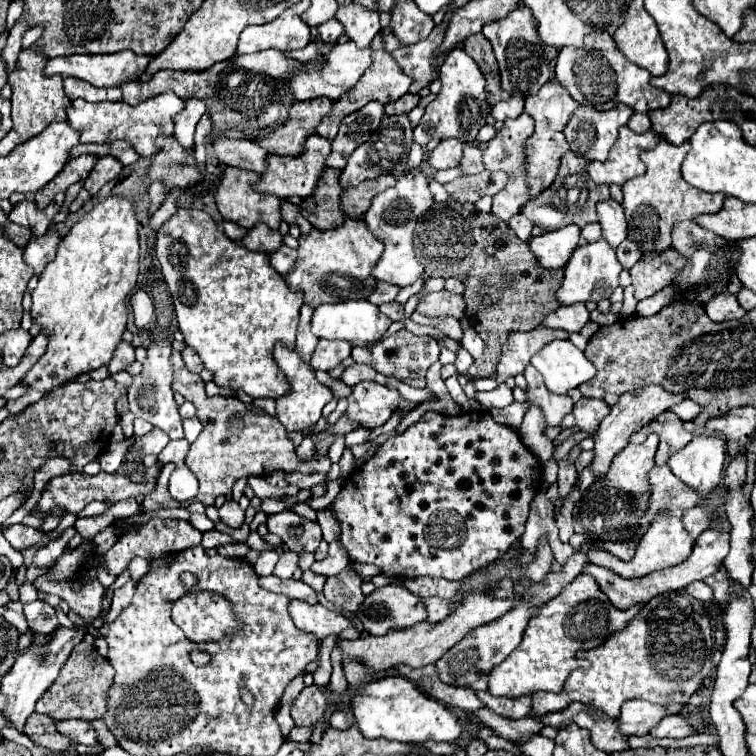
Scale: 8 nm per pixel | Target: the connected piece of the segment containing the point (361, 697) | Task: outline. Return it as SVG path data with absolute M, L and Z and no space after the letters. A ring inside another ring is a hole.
M385 676L365 684L351 696L351 712L365 738L387 738L397 742L455 742L461 734L461 726L451 710L403 676Z

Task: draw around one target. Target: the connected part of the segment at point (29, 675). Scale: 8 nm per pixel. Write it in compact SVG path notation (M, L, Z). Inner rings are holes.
M59 626L59 628L55 630L53 640L51 640L49 644L45 644L45 646L29 646L29 650L27 650L23 656L17 656L17 660L15 660L15 664L13 664L13 668L11 668L11 672L5 674L3 684L1 684L1 694L7 696L7 706L5 706L1 712L5 714L5 718L9 718L9 724L11 724L15 730L23 732L25 720L27 720L27 718L33 714L33 710L35 710L35 702L37 702L37 700L43 696L43 692L53 684L53 680L57 678L61 666L65 664L67 656L71 654L73 646L77 646L77 644L83 640L85 634L87 634L87 628L83 628L83 626L77 626L75 630L69 630L69 628ZM33 650L45 652L47 658L31 654Z

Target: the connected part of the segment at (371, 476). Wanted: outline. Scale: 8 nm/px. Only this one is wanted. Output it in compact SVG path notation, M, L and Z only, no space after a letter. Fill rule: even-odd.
M477 410L477 412L463 412L457 416L445 416L439 412L425 412L419 422L409 426L401 436L391 436L385 444L379 446L377 454L359 466L345 482L337 498L333 500L331 508L339 520L341 526L341 544L347 550L349 558L353 562L361 564L375 564L379 566L387 576L401 576L401 578L417 578L417 576L439 576L447 580L463 580L465 576L473 574L475 570L481 570L489 566L491 562L499 560L511 546L521 538L525 532L525 522L529 514L529 504L533 496L539 492L541 486L541 462L535 458L535 454L523 444L519 432L515 428L503 426L491 418L489 412Z

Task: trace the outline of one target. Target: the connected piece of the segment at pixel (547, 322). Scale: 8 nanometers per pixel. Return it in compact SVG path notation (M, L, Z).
M571 304L571 306L559 306L557 310L549 312L541 320L541 326L561 328L571 334L571 332L579 332L587 322L589 322L589 312L585 304Z

